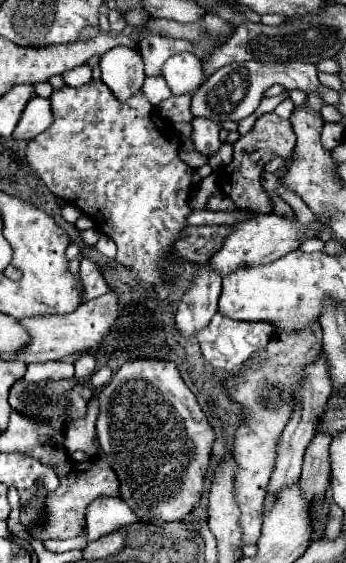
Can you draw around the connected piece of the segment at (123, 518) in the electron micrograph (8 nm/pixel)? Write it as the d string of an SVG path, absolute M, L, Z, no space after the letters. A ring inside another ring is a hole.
M104 498L94 500L86 510L86 529L88 542L93 542L124 524L138 522L136 514L120 500L120 498Z

